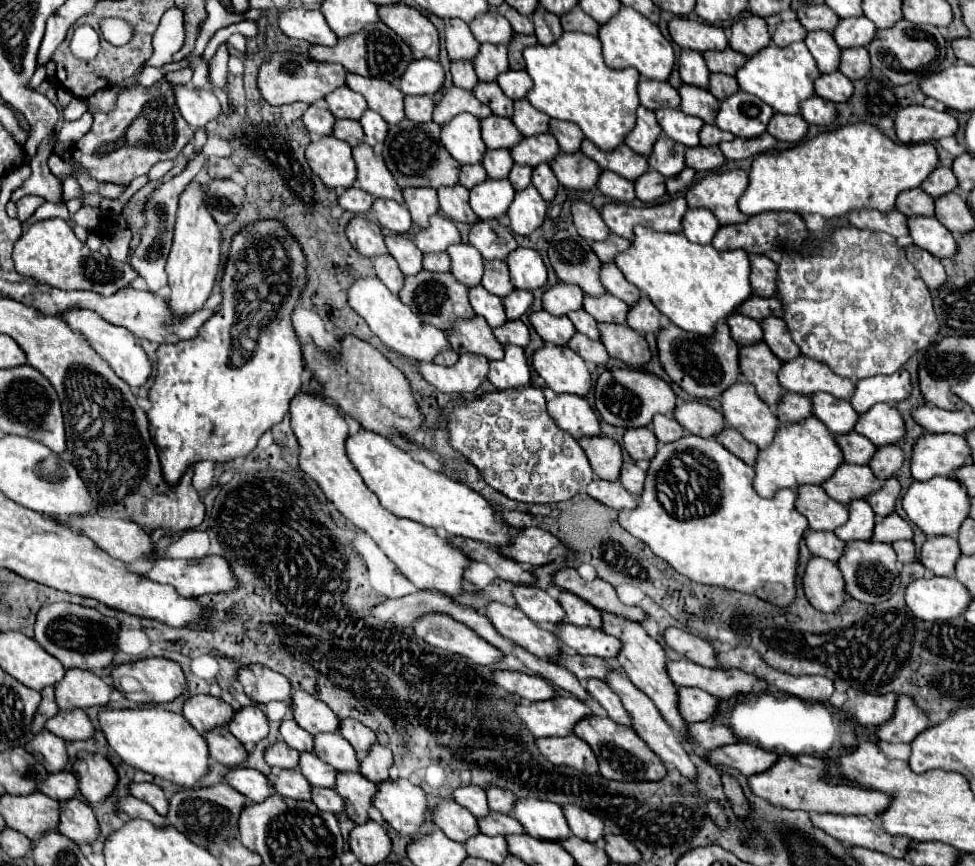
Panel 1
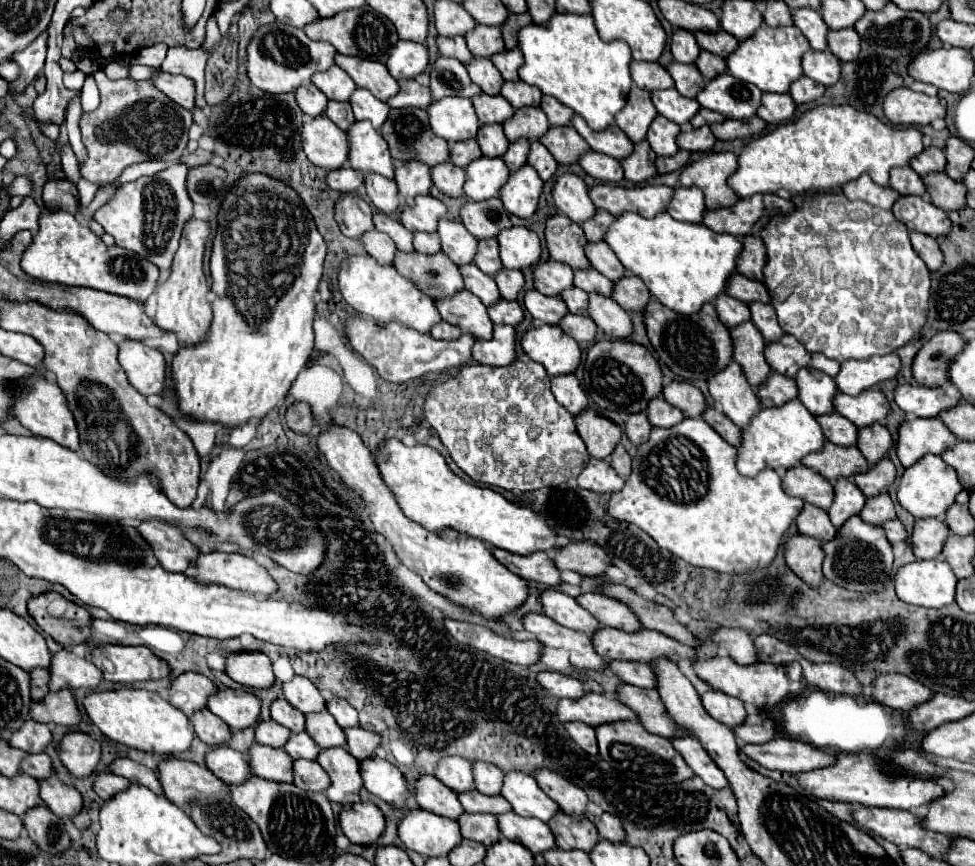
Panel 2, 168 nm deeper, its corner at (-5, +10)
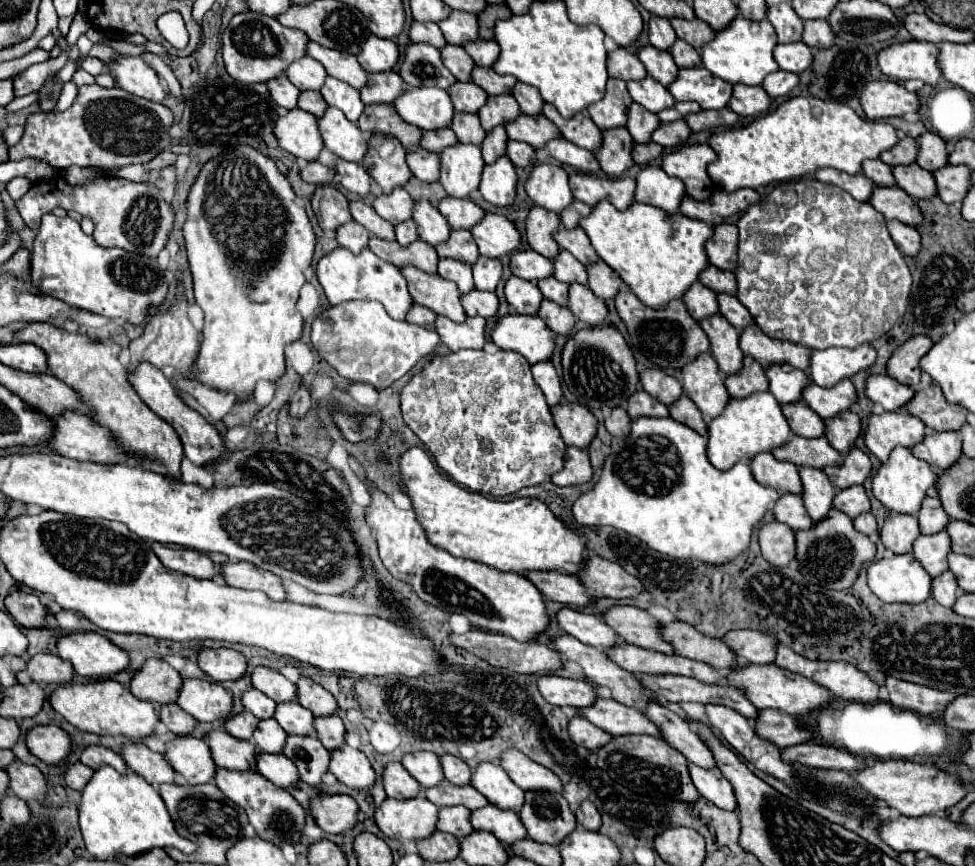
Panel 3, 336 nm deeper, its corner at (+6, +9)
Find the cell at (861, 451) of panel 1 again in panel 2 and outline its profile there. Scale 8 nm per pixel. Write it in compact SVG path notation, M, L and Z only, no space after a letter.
M830 412L830 416L816 416L818 424L822 424L822 434L826 434L826 440L838 444L838 446L854 446L858 428L842 418L838 412Z

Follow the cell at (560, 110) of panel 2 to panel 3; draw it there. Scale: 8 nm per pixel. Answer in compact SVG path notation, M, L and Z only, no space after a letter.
M517 83L515 89L513 89L513 97L519 101L519 107L525 115L541 115L543 113L543 97L539 97L539 91L537 89L531 89L529 85L523 85L523 83Z

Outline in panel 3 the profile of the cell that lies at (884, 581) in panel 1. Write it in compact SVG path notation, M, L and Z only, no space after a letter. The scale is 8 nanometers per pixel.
M831 509L823 521L813 523L809 531L795 533L795 537L799 571L807 577L807 581L815 581L815 585L825 589L849 589L857 581L859 571L875 559L875 543L867 535L855 531L853 521L839 509Z

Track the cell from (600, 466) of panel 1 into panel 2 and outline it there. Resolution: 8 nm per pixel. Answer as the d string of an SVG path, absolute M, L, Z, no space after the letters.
M586 408L582 416L576 416L574 422L580 438L588 448L588 454L594 458L602 458L602 460L608 458L614 446L620 442L622 430L612 420L600 416L590 408Z

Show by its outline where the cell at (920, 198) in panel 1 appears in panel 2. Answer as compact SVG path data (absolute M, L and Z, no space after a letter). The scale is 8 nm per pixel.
M908 166L908 168L892 168L890 170L890 188L894 188L898 194L914 194L914 196L926 196L926 186L922 178Z

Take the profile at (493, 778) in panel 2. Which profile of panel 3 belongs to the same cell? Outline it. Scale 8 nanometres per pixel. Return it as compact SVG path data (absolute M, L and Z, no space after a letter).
M443 755L441 761L443 761L443 769L445 769L447 781L451 781L453 785L471 785L473 771L461 757Z

